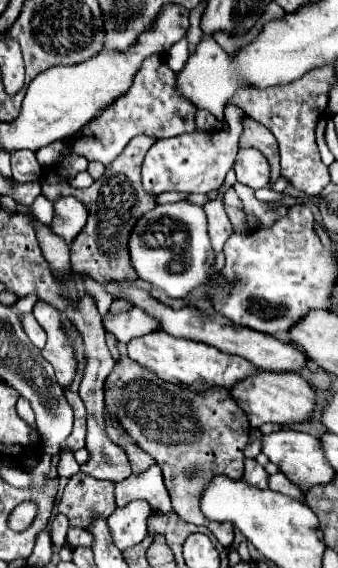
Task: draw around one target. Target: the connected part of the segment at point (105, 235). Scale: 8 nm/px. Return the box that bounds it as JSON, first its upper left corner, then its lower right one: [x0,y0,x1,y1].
[39,135,157,283]

